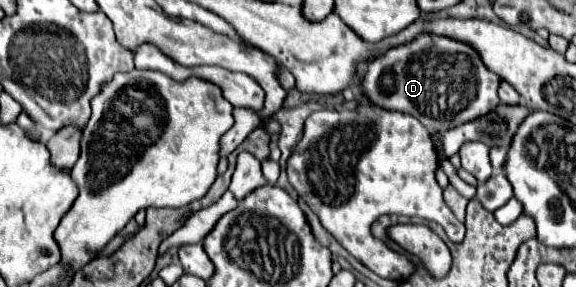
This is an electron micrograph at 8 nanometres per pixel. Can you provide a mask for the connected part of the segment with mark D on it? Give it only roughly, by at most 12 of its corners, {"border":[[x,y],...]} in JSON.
{"border":[[421,32],[371,62],[373,106],[443,134],[501,104],[477,50]]}

